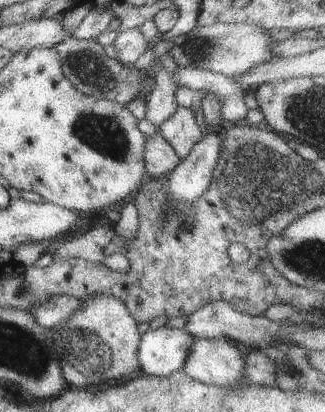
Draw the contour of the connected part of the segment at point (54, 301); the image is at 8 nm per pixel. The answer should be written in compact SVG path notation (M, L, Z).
M55 295L47 303L32 308L31 314L43 328L54 330L54 326L64 321L81 303L75 297Z

